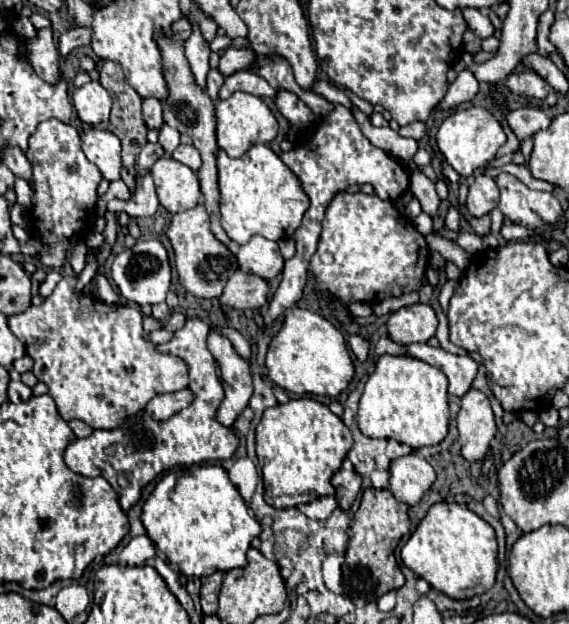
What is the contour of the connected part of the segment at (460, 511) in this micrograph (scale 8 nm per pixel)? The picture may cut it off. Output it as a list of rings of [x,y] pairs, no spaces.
[[[434,503],[426,517],[420,521],[408,543],[402,547],[402,561],[408,569],[412,569],[416,575],[426,579],[430,587],[446,593],[454,599],[470,599],[478,593],[486,593],[496,581],[496,557],[498,557],[498,545],[496,545],[496,533],[482,517],[478,517],[474,511],[470,511],[466,505],[458,503]]]

